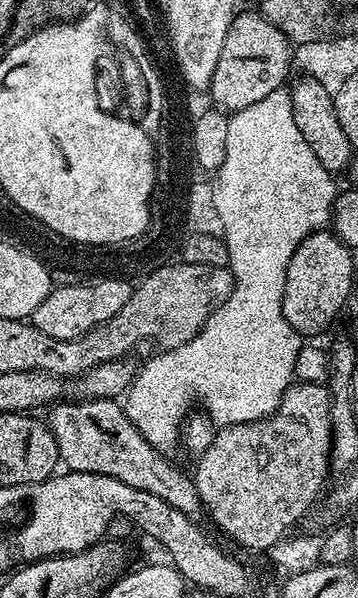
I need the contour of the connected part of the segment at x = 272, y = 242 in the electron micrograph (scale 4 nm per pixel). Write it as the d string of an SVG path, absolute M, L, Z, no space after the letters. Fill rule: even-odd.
M281 89L270 93L268 97L263 97L262 101L257 101L249 108L244 108L241 111L235 112L228 120L228 128L226 129L227 142L227 167L224 167L224 176L220 180L220 190L218 201L216 203L217 217L223 224L222 241L228 246L227 266L231 268L233 275L233 292L226 299L225 303L218 308L216 312L204 323L204 327L197 335L185 344L178 345L177 348L161 350L156 353L156 356L145 365L144 368L135 372L131 386L126 392L126 410L130 421L137 426L145 437L157 451L168 453L175 443L179 444L182 439L182 428L185 426L186 420L189 418L190 412L193 410L192 402L195 399L201 399L204 402L203 410L206 412L213 424L220 427L229 427L230 425L242 425L250 421L258 421L259 419L267 419L269 415L274 414L278 409L278 405L282 401L282 397L287 393L288 388L294 382L295 362L298 360L298 353L302 346L302 336L296 332L290 325L290 321L286 321L286 317L282 313L282 297L284 296L284 286L286 285L286 269L290 265L290 257L294 257L294 253L298 249L298 245L302 245L302 241L306 236L314 234L316 231L325 230L332 222L332 206L338 194L338 186L334 180L333 172L322 169L321 163L318 162L318 157L314 157L314 149L310 149L310 145L306 145L306 137L302 137L302 133L298 133L298 125L294 125L294 109L292 108L292 96L287 90Z

